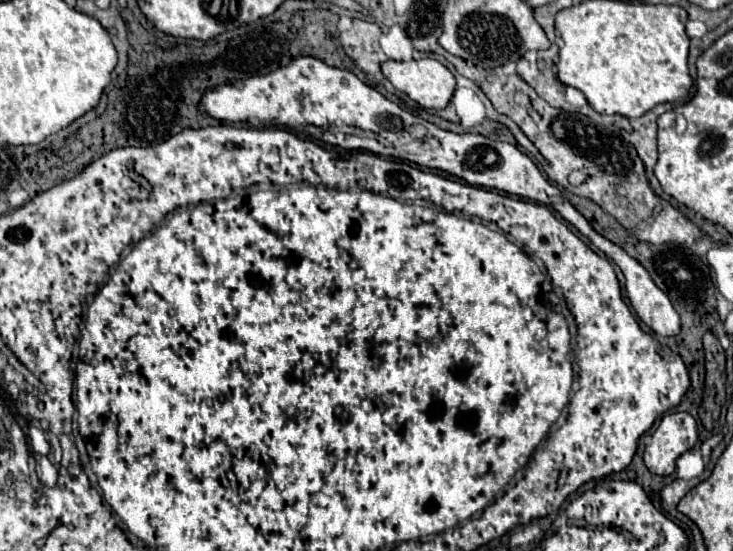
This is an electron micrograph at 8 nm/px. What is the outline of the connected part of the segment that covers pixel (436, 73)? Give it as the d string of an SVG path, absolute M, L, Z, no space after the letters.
M418 59L418 61L384 61L380 63L384 77L402 93L406 93L412 101L416 101L424 109L444 109L454 93L456 81L454 75L436 59Z

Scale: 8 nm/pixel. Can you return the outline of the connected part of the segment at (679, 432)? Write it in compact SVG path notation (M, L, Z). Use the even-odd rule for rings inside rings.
M668 413L662 417L644 451L646 467L656 475L672 475L676 459L698 443L698 427L690 413Z

